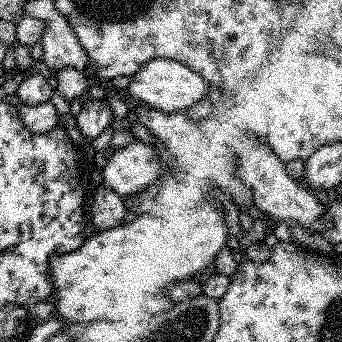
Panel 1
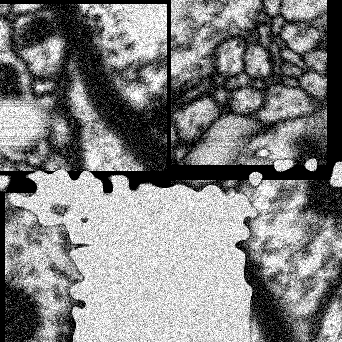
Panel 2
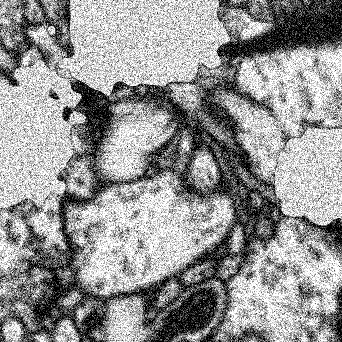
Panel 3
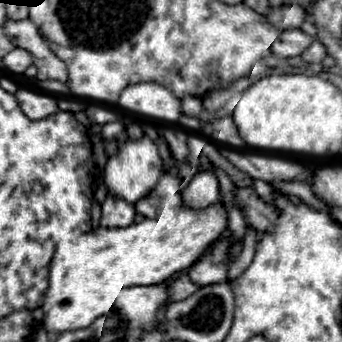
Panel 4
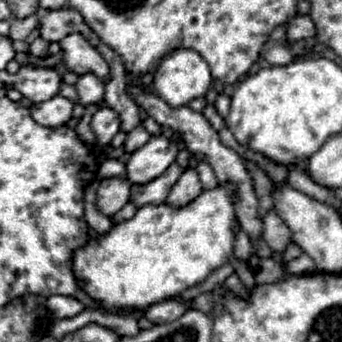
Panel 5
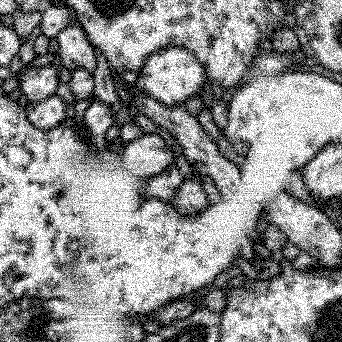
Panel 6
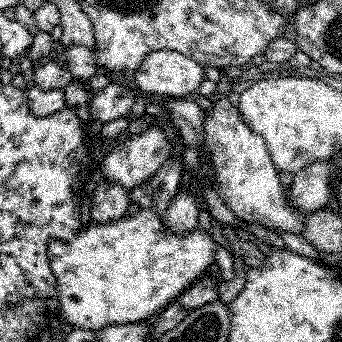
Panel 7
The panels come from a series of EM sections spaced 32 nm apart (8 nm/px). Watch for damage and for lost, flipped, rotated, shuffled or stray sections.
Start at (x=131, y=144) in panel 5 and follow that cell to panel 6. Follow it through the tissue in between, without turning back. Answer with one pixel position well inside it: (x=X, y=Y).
(x=129, y=132)

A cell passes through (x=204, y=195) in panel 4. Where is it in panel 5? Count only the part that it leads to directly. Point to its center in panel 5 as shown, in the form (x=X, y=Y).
(x=185, y=190)

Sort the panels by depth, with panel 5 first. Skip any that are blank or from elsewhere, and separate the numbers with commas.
5, 6, 2, 1, 3, 7, 4

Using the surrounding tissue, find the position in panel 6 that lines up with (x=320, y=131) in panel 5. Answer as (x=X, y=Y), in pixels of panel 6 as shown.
(x=317, y=136)

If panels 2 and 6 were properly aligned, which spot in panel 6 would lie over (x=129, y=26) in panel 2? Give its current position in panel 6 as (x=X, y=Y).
(x=23, y=212)

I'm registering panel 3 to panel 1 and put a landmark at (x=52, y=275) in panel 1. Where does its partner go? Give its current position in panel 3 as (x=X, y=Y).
(x=72, y=233)

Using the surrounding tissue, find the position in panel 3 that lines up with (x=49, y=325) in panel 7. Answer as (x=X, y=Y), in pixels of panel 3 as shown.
(x=57, y=296)

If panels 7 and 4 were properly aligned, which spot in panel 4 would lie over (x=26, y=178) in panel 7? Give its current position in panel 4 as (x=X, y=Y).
(x=40, y=175)

